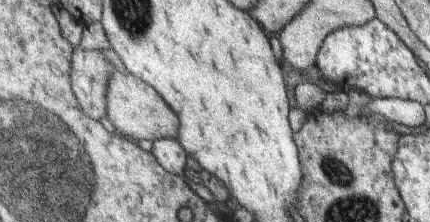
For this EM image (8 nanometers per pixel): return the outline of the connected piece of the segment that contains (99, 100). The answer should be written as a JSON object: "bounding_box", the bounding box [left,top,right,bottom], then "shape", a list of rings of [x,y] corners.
{"bounding_box":[72,49,115,120],"shape":[[[76,49],[72,61],[72,87],[80,110],[95,120],[108,116],[108,88],[115,66],[97,50]]]}

